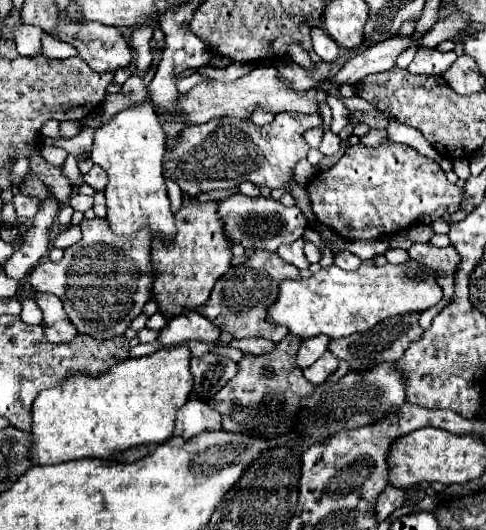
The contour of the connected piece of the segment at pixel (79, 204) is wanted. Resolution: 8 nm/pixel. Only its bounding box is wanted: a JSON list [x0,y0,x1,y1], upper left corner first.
[68,194,92,212]

